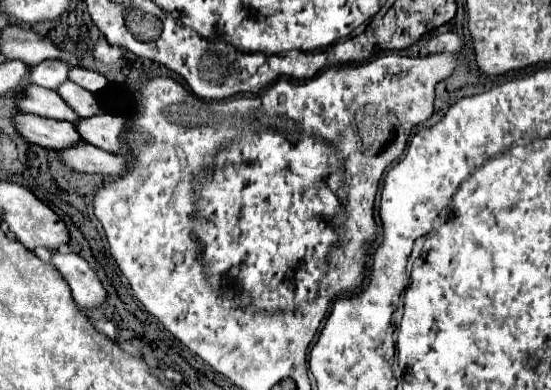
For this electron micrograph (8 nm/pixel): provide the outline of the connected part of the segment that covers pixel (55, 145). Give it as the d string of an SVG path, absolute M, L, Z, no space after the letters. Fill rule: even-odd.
M18 113L16 125L20 135L28 143L36 143L46 149L60 151L82 143L82 137L76 131L74 123L68 123L68 121L54 121L54 119L46 119L30 113Z

